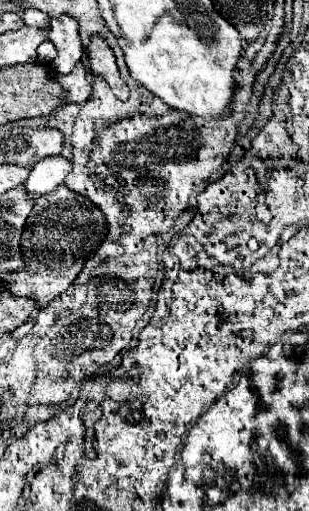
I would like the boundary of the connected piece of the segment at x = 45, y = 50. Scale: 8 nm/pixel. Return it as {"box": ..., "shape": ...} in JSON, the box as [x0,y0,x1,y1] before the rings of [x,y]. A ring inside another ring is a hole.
{"box":[37,40,57,64],"shape":[[[45,40],[45,42],[39,46],[39,58],[37,58],[37,62],[49,64],[49,62],[55,60],[55,56],[57,56],[57,50],[53,48],[53,42],[51,42],[51,40]]]}

